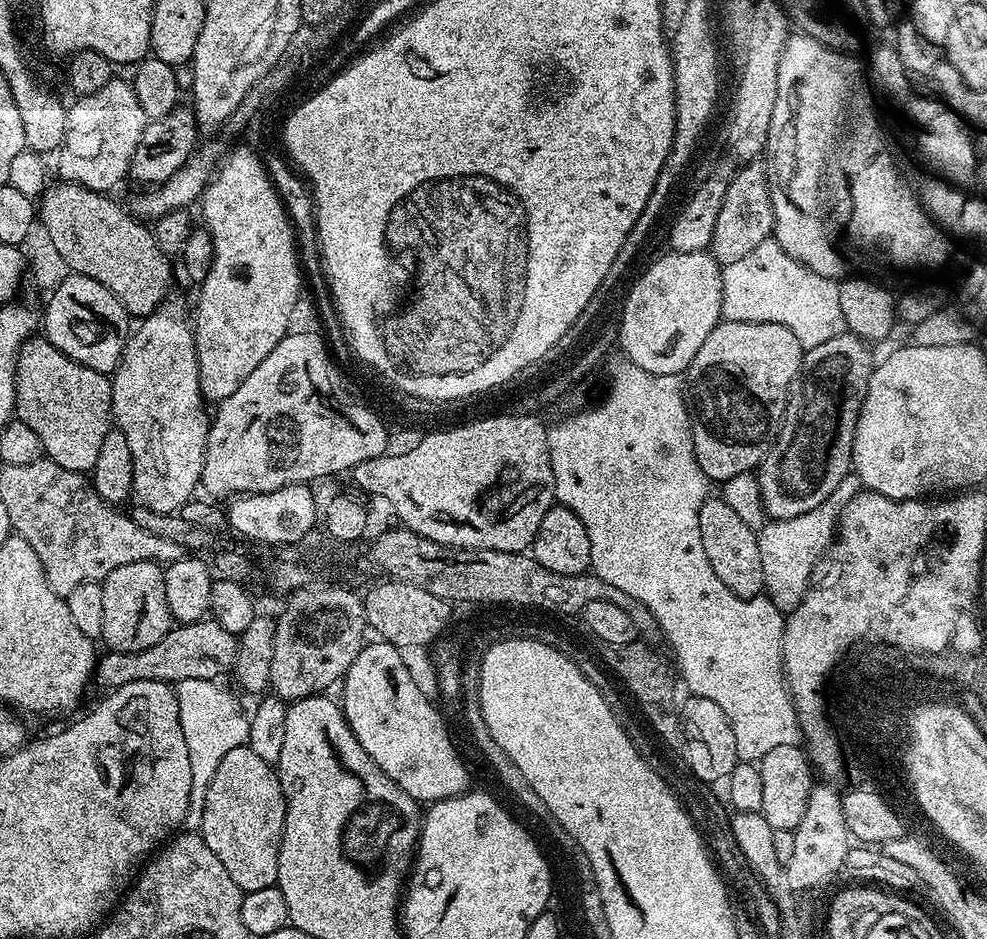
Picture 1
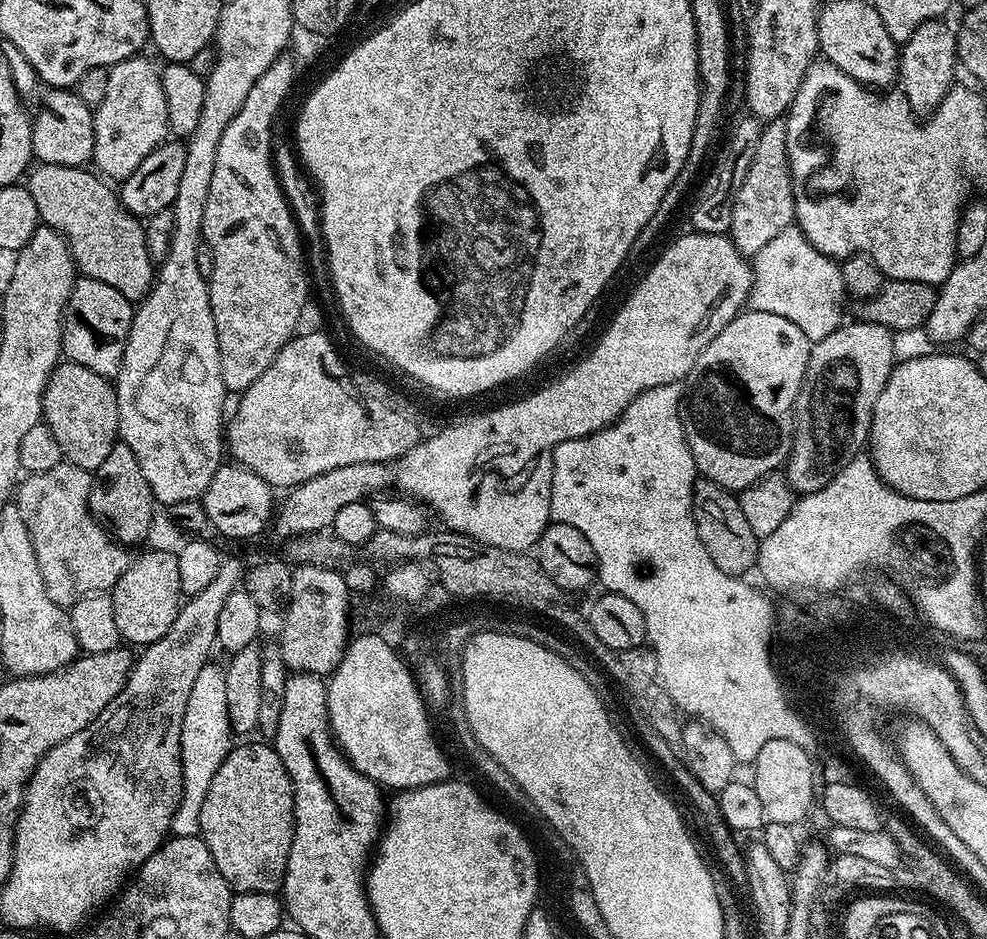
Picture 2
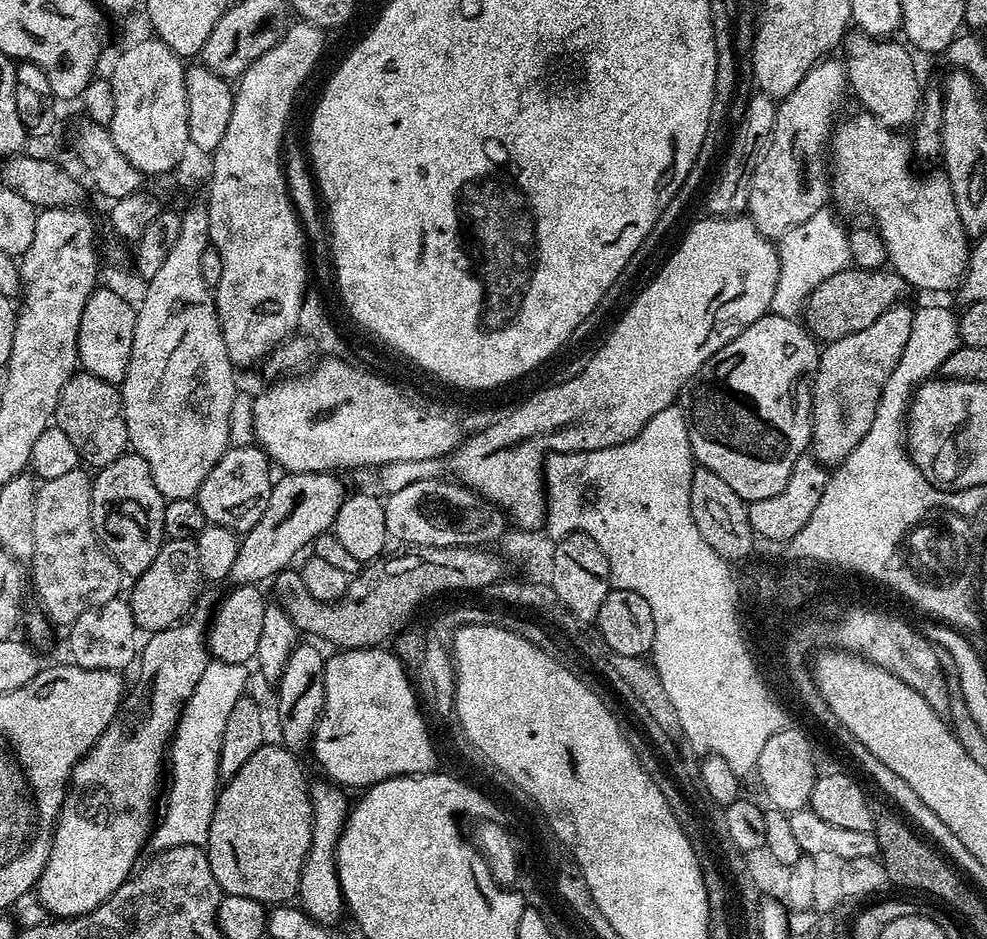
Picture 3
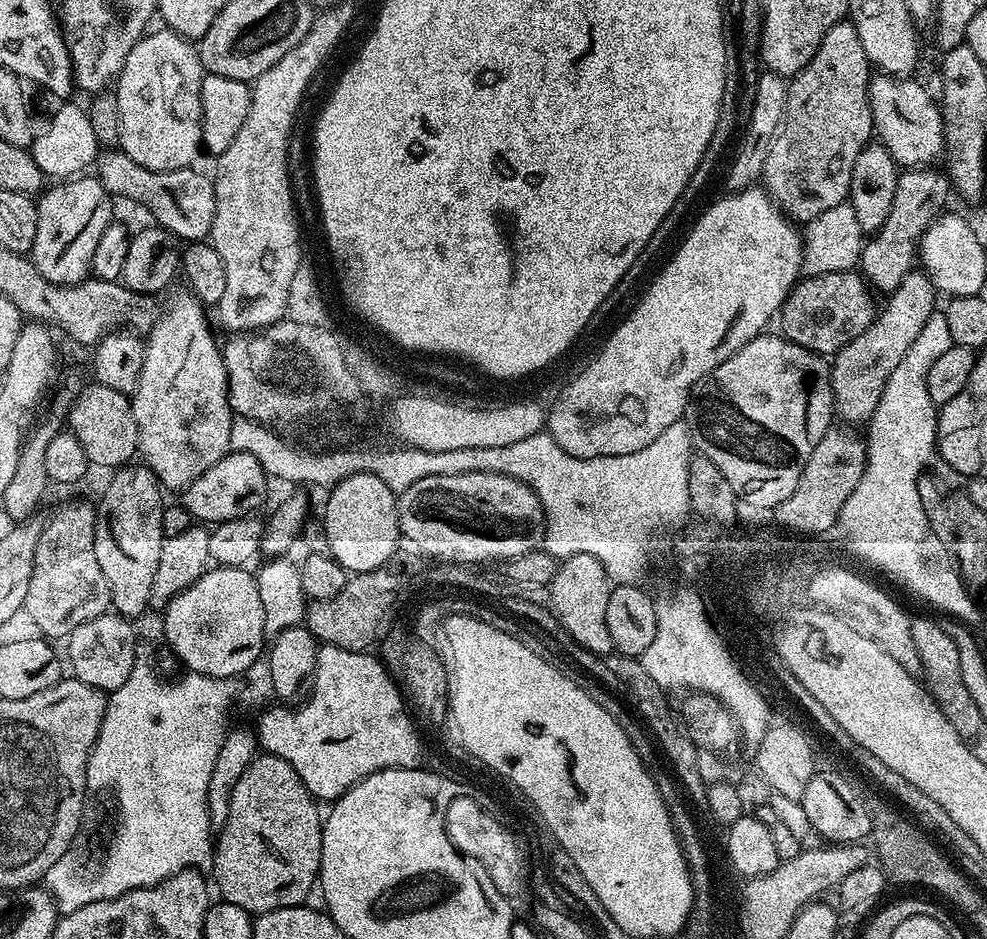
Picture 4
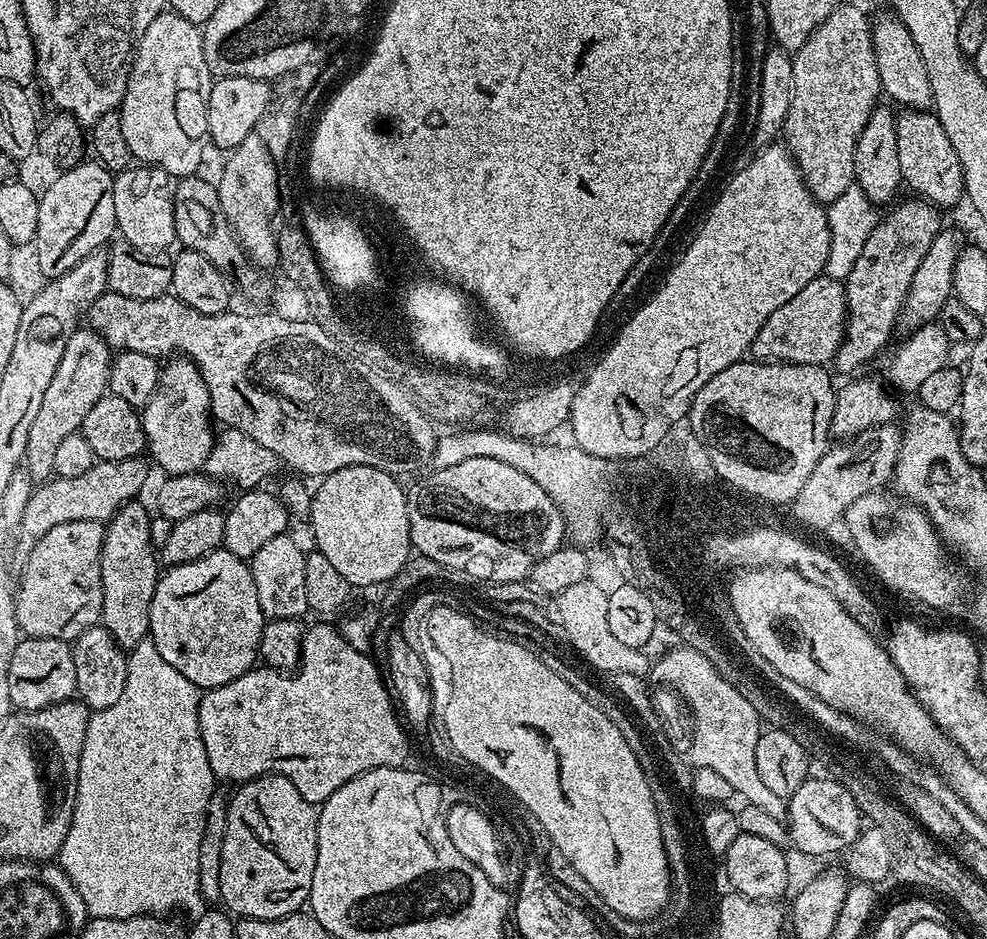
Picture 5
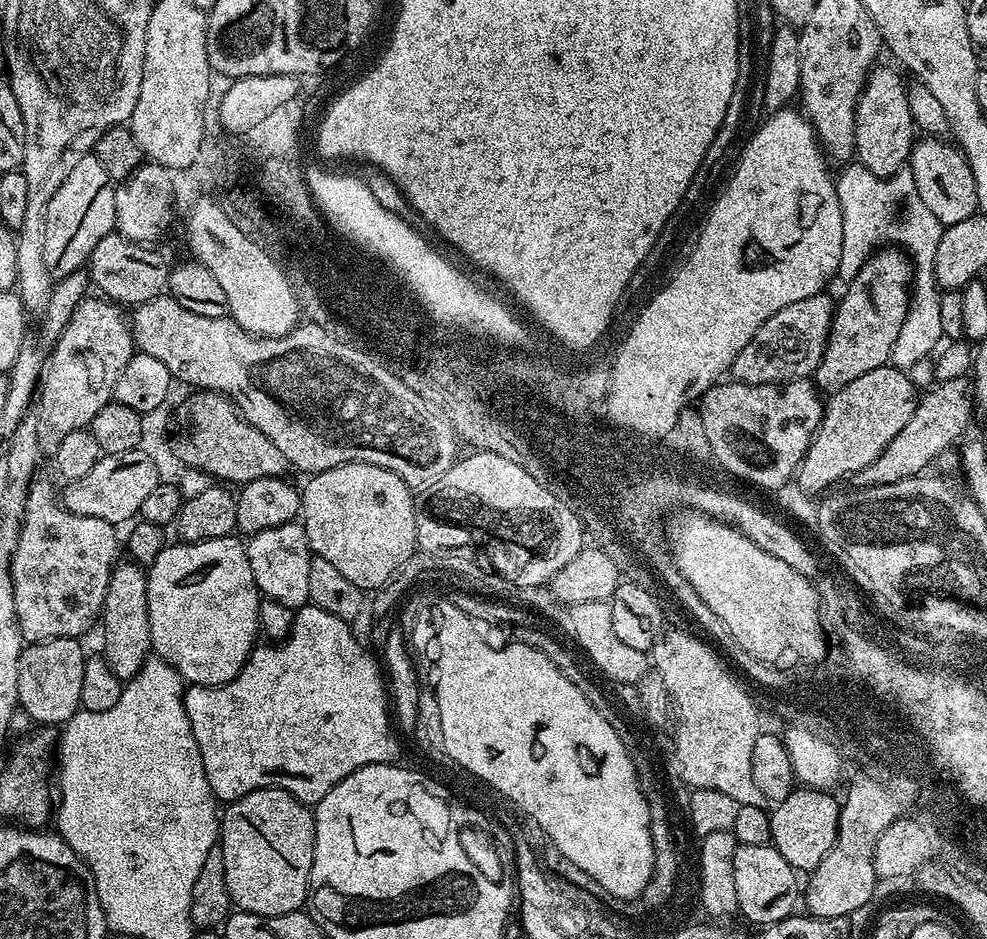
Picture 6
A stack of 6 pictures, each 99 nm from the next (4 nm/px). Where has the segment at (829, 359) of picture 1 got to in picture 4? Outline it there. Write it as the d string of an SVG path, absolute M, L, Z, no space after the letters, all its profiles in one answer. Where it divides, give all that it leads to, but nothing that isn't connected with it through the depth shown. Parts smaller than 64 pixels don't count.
M923 270L908 272L906 278L902 278L900 287L894 289L885 299L888 301L885 304L883 301L872 324L866 326L866 330L862 330L862 334L858 334L858 338L846 342L846 346L842 346L831 357L830 375L834 412L839 419L841 416L845 420L845 422L843 421L845 425L860 424L860 426L864 426L871 420L874 410L878 406L878 398L882 398L882 390L886 390L886 382L890 378L890 374L894 374L894 366L898 366L898 362L902 362L906 350L910 350L914 338L918 338L918 333L922 331L922 326L926 326L926 318L930 318L930 314L937 307L936 299L938 299L938 293L932 287L932 279L928 277L927 272Z

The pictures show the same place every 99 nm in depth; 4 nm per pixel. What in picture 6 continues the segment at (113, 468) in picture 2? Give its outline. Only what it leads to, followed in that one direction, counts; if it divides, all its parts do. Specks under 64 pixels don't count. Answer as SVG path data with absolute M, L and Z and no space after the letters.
M135 562L127 563L117 563L112 569L102 613L102 625L104 624L102 658L111 667L111 672L122 682L133 677L152 652L150 618L146 602L148 578L141 565Z

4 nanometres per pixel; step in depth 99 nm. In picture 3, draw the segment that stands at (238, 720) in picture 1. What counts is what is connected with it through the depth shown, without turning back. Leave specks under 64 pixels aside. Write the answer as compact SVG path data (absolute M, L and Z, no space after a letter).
M215 658L209 659L206 670L202 670L202 679L198 686L194 686L194 694L184 703L180 711L180 722L176 725L176 731L170 741L170 776L172 781L167 781L166 795L162 800L162 811L158 816L158 823L154 828L154 846L156 852L165 852L174 846L204 846L207 845L210 834L210 818L214 814L216 794L220 771L218 770L218 754L222 746L222 729L234 710L234 702L245 693L248 684L248 664L235 664L234 662L222 662Z

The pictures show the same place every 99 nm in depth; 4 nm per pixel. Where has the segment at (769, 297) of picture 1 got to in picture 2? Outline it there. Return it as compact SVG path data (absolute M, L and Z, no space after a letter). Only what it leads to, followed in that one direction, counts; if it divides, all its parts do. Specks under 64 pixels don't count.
M793 226L770 238L762 250L751 257L752 289L748 295L751 311L779 314L794 322L809 342L826 338L838 330L844 316L844 279L840 264L833 257L822 254Z

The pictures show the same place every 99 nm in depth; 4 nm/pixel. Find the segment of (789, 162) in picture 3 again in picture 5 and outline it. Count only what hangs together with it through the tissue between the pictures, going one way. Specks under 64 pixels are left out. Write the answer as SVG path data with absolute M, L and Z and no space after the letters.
M841 2L810 34L810 38L795 49L792 56L794 66L794 98L790 98L790 114L786 114L786 122L782 133L786 147L792 153L800 177L810 190L810 194L821 204L827 206L834 202L834 198L846 194L848 188L853 187L854 150L858 146L858 138L866 126L872 111L878 107L882 89L878 78L878 66L874 58L874 42L872 41L872 20L856 4Z

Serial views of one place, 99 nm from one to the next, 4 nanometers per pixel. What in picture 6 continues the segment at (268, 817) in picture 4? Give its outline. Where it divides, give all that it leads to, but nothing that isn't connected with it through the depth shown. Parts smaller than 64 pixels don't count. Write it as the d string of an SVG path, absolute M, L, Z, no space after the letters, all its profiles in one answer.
M255 788L223 809L218 846L226 866L226 890L241 912L281 916L301 911L308 898L316 845L313 809L281 788Z

